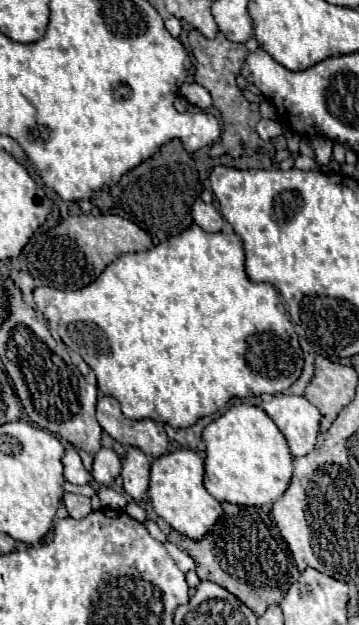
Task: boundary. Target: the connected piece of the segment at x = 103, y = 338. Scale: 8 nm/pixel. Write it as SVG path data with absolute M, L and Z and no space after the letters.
M193 223L189 231L183 231L181 235L173 235L173 239L167 239L165 243L159 243L151 247L149 251L119 255L101 275L89 283L89 287L77 289L77 291L57 291L55 287L37 287L33 291L33 299L37 303L37 309L45 315L49 329L59 333L63 343L79 353L85 363L93 369L97 377L97 387L103 395L111 395L121 403L121 411L129 419L153 419L161 423L169 423L171 427L191 427L199 417L213 415L221 407L227 405L231 397L253 397L259 393L281 393L285 391L301 373L303 369L303 351L297 341L297 333L289 321L287 309L279 293L271 283L251 283L245 275L245 255L243 255L243 243L235 233L207 233L201 227Z

